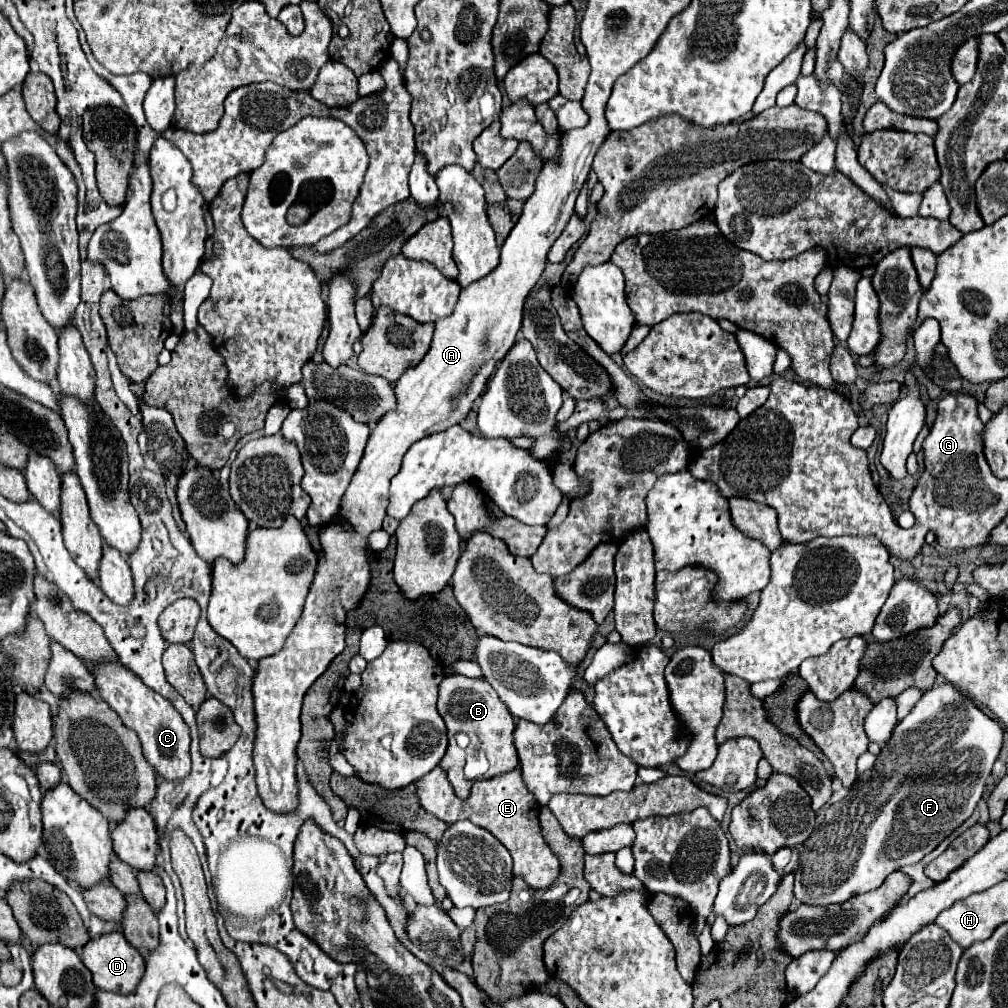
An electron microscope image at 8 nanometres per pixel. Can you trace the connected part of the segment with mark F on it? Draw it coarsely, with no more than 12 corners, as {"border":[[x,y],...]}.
{"border":[[926,690],[802,844],[830,906],[974,812],[1002,726]]}

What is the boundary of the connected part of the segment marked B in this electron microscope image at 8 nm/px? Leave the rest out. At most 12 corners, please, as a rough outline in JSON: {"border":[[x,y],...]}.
{"border":[[448,674],[440,766],[460,798],[516,768],[514,718],[484,678]]}

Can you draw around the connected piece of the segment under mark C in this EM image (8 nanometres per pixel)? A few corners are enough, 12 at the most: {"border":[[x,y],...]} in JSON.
{"border":[[120,662],[86,664],[164,780],[190,770],[190,730]]}

